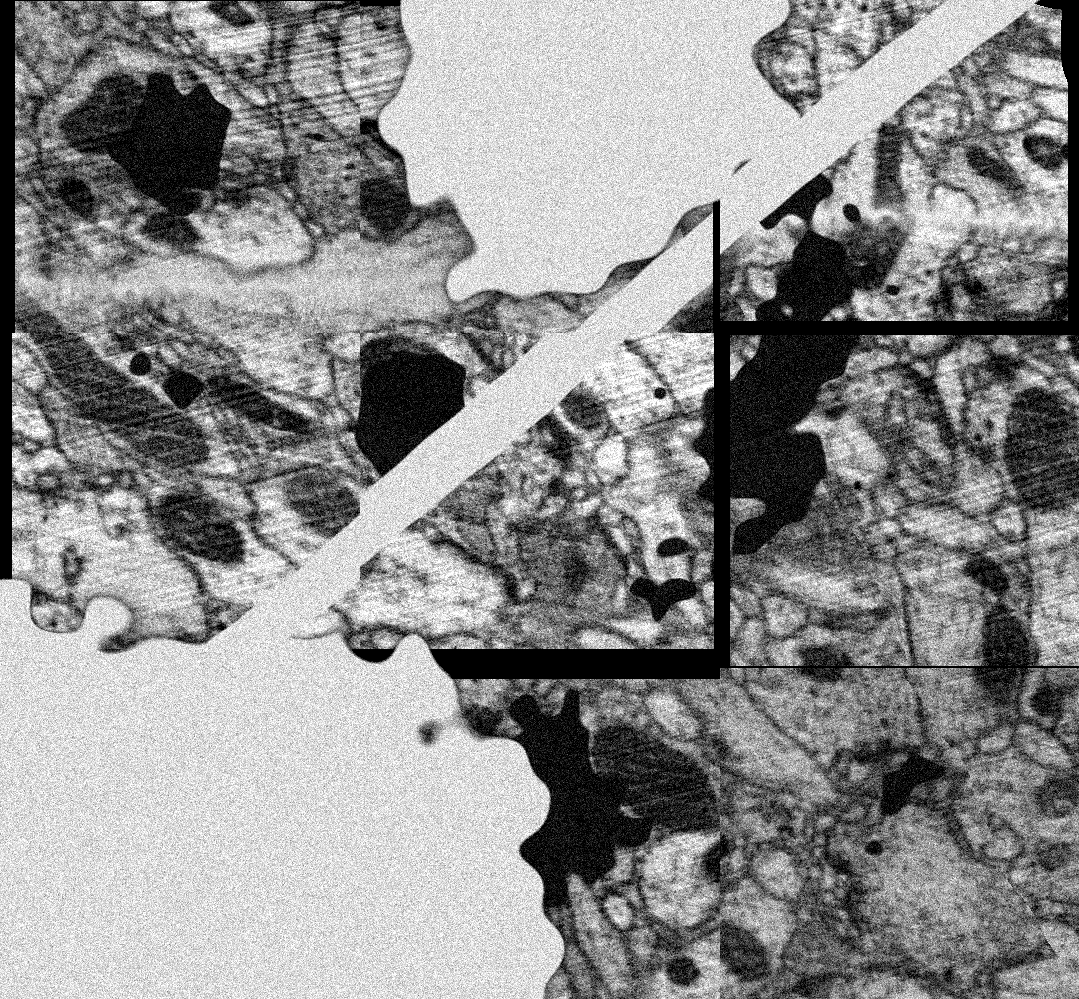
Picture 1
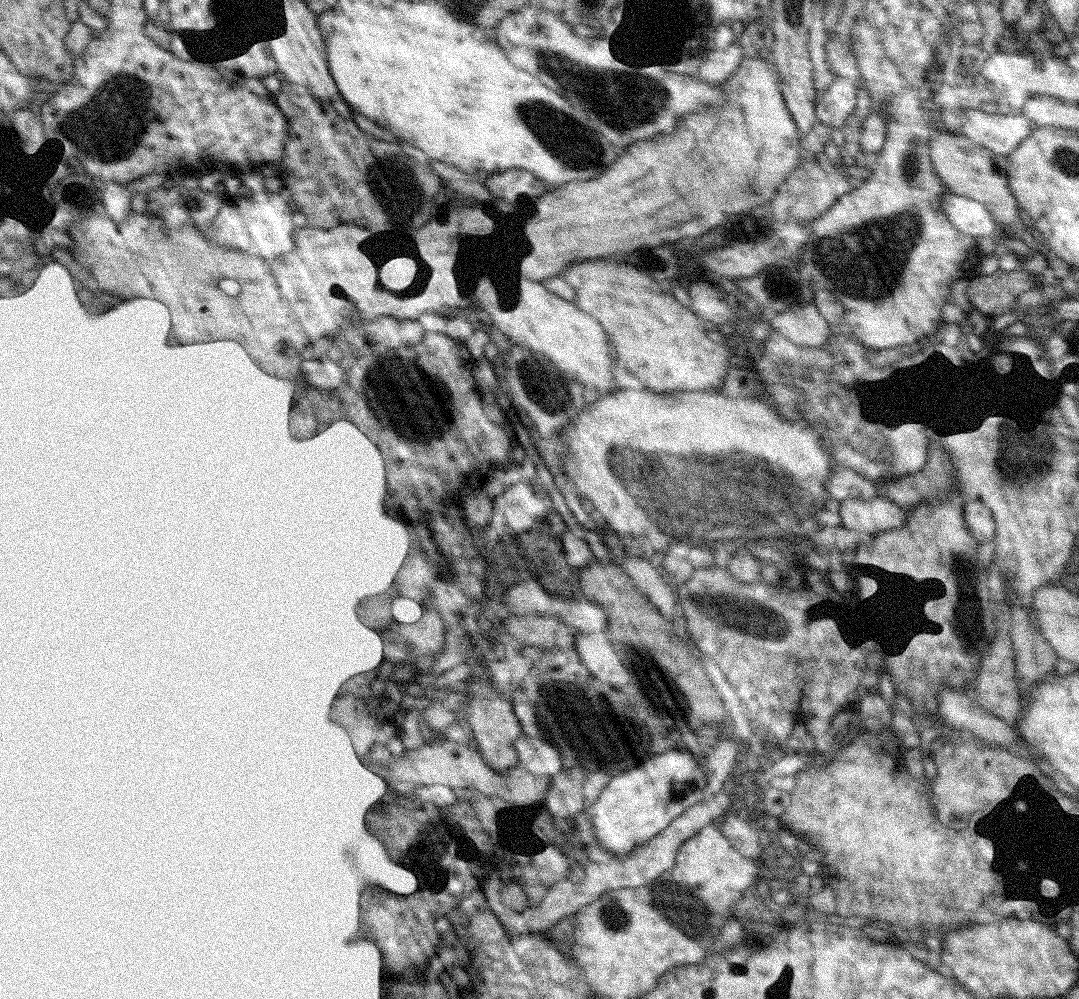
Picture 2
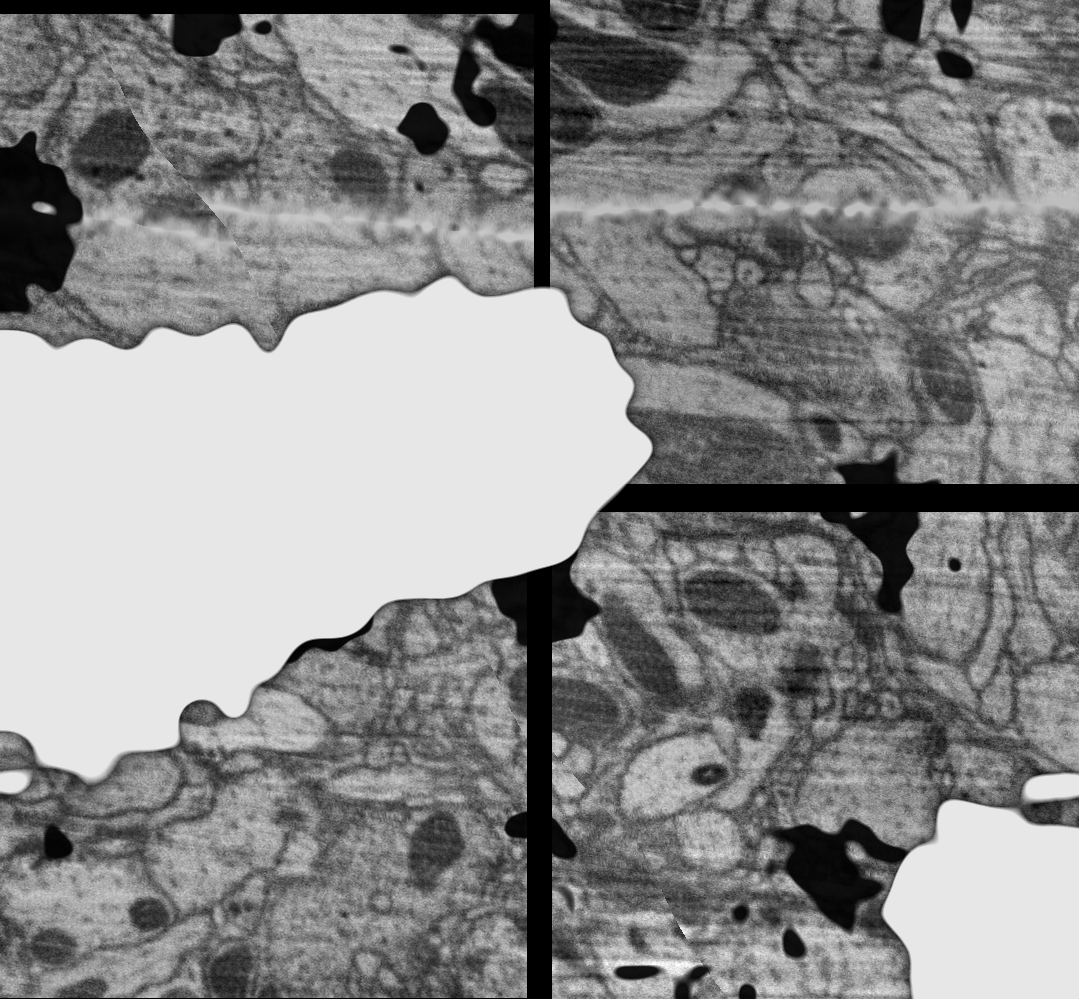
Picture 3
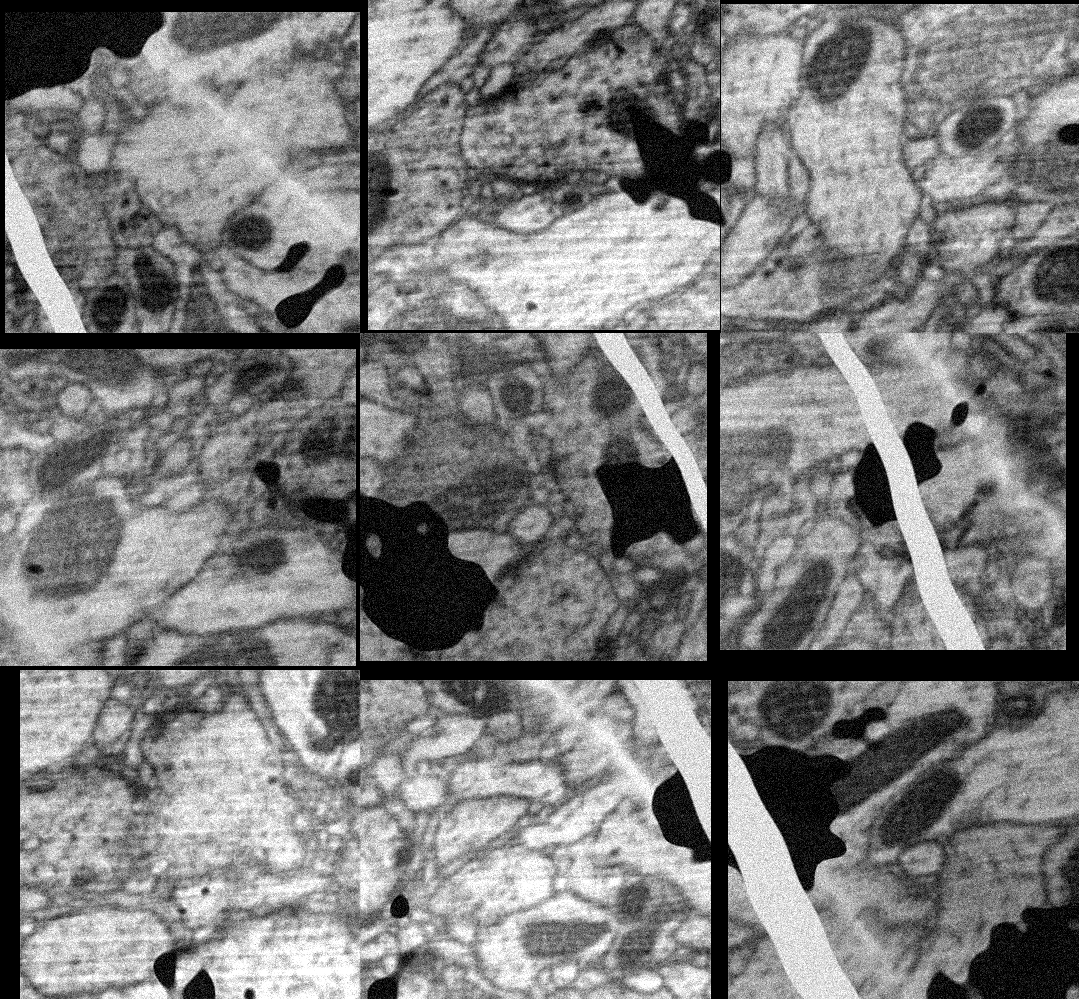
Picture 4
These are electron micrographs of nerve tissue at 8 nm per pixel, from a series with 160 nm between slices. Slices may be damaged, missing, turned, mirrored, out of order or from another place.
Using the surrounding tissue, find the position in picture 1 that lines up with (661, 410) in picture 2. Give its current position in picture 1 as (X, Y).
(691, 427)

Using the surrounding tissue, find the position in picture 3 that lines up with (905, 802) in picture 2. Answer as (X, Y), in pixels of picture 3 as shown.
(916, 797)

